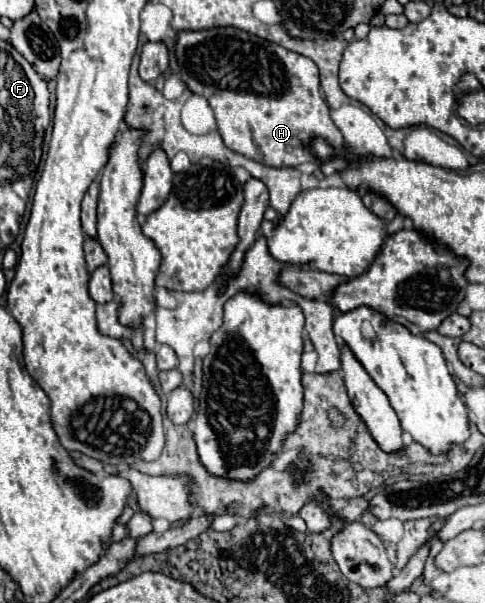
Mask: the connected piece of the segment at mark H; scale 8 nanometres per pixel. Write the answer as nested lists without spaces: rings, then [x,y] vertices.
[[[229,26],[177,32],[175,56],[181,70],[179,72],[181,80],[193,94],[207,98],[209,106],[213,108],[219,134],[227,144],[227,148],[257,162],[263,162],[267,166],[279,166],[279,168],[297,166],[303,162],[315,162],[315,158],[307,150],[309,140],[315,136],[325,138],[337,152],[345,148],[339,128],[329,118],[329,106],[319,96],[319,70],[315,62],[311,62],[309,58],[285,50],[279,44],[271,44],[271,54],[269,54],[267,40]]]

